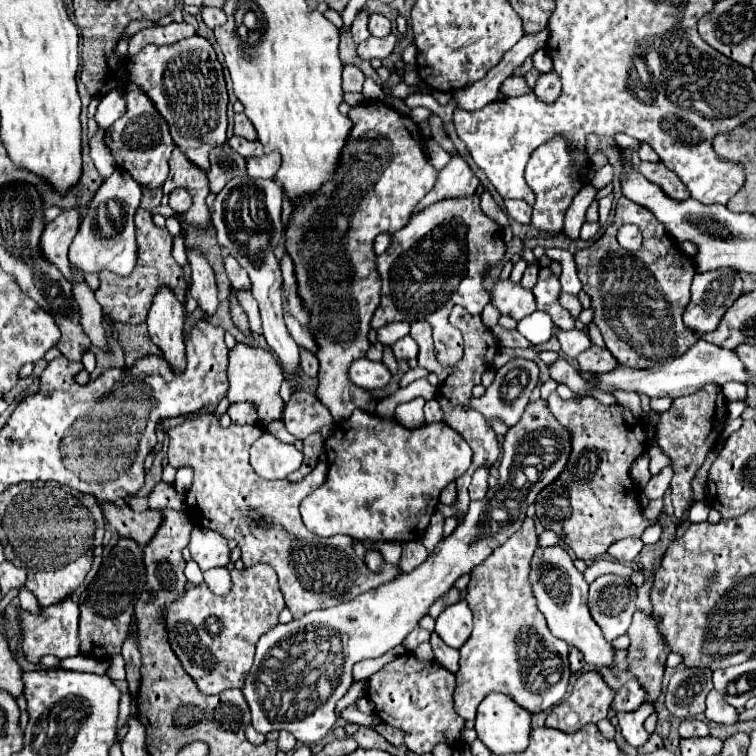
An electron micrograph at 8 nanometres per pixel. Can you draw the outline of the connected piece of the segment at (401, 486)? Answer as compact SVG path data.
M356 409L348 419L334 423L332 437L324 441L324 453L328 457L328 475L326 481L300 503L302 521L320 537L342 533L358 541L406 543L420 537L430 525L430 517L436 509L434 503L438 503L442 489L464 475L472 463L470 445L446 423L408 429L396 419L382 419L360 409Z

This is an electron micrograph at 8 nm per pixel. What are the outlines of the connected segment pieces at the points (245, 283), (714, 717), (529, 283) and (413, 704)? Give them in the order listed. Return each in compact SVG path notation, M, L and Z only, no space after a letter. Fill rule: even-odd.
M232 255L224 257L224 267L226 267L226 275L232 283L232 289L250 289L250 279L244 273L244 269L236 263L236 259Z
M714 689L708 693L708 707L704 715L708 721L714 721L726 727L738 723L738 711L732 709L732 705L728 705L724 697L720 697L720 693L716 693Z
M538 263L528 265L520 283L522 283L526 289L532 289L532 287L536 285L536 281L538 281L538 271L540 271L540 265L538 265Z
M412 655L404 657L408 657L408 661L392 661L368 679L368 697L374 701L376 715L384 723L404 731L404 743L414 753L430 753L438 743L458 747L464 719L456 715L452 707L454 675L436 661L422 663Z

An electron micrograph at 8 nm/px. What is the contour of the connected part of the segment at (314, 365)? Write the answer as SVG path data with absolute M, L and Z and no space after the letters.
M300 349L300 369L308 377L318 377L318 359L316 359L316 355L306 351L306 349Z

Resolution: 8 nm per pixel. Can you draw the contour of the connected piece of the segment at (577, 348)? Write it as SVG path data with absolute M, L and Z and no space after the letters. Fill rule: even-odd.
M570 329L570 331L558 331L556 333L560 345L562 345L562 351L566 357L570 359L576 359L580 353L584 353L592 343L590 343L590 337L580 331L580 329Z

